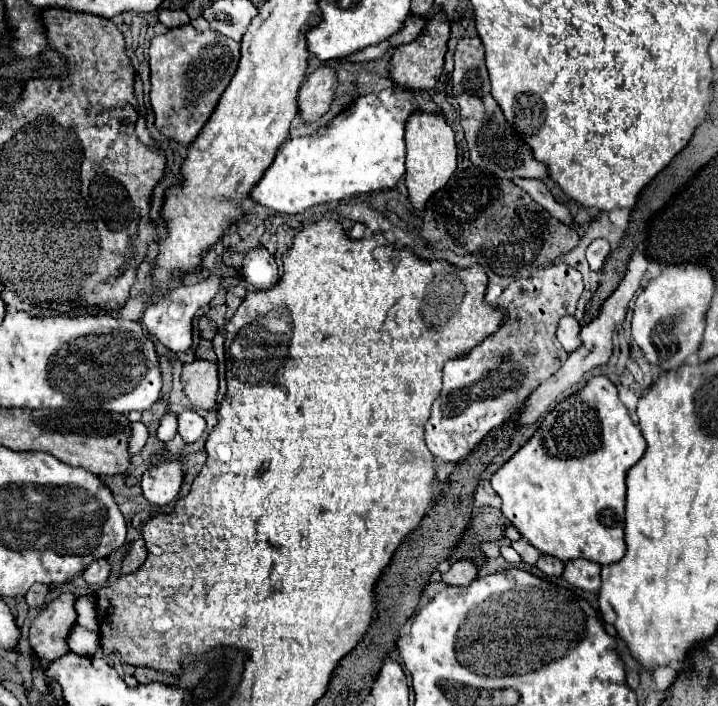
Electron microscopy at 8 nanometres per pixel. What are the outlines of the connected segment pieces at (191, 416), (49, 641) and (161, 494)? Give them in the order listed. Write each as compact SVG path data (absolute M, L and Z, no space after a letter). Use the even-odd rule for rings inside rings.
M186 410L178 414L178 432L186 444L196 442L206 428L206 420L196 410Z
M70 592L60 594L40 610L30 626L30 646L46 662L52 662L68 652L66 636L76 624L76 598L78 596Z
M162 456L162 462L150 466L150 470L142 474L140 488L146 500L158 506L166 506L178 496L182 482L184 482L184 472L180 460Z

